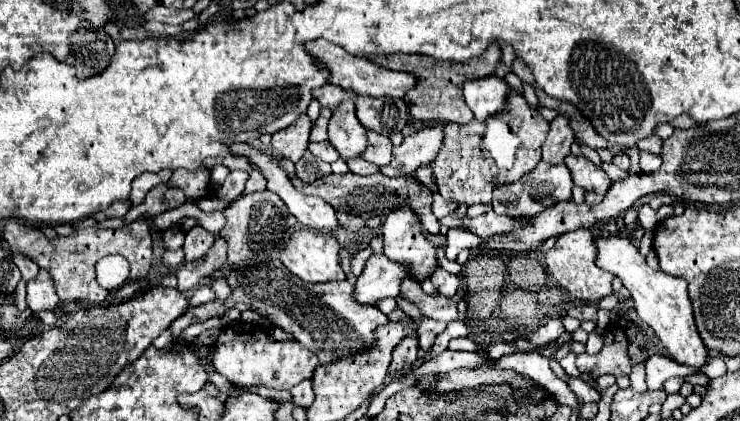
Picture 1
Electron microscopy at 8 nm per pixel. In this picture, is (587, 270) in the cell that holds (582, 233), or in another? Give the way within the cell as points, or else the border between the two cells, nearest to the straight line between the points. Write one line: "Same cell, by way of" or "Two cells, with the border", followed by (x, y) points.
Same cell, by way of (579, 252)

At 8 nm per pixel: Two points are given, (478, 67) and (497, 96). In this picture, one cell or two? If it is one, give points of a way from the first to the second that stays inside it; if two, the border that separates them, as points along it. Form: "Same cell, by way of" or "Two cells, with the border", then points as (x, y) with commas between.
Two cells, with the border (472, 111), (469, 107), (466, 107), (464, 95), (462, 95), (464, 83), (466, 81), (480, 80), (494, 75)

